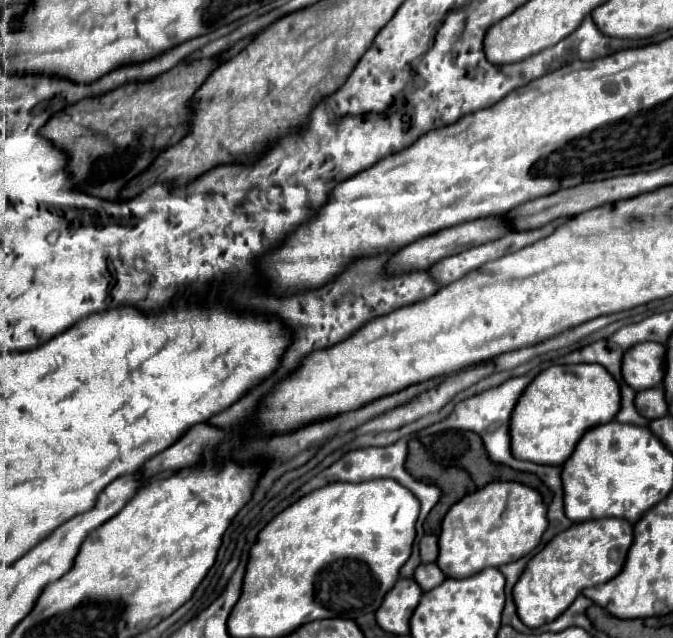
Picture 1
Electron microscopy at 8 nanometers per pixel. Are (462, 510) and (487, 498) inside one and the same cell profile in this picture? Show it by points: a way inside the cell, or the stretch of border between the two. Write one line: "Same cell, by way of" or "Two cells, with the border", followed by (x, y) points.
Same cell, by way of (477, 508)

